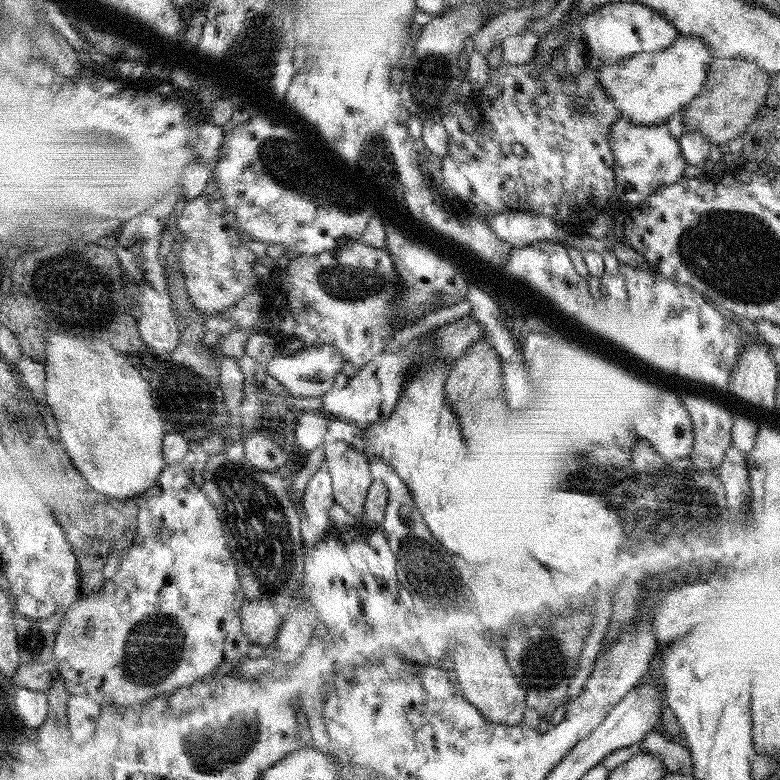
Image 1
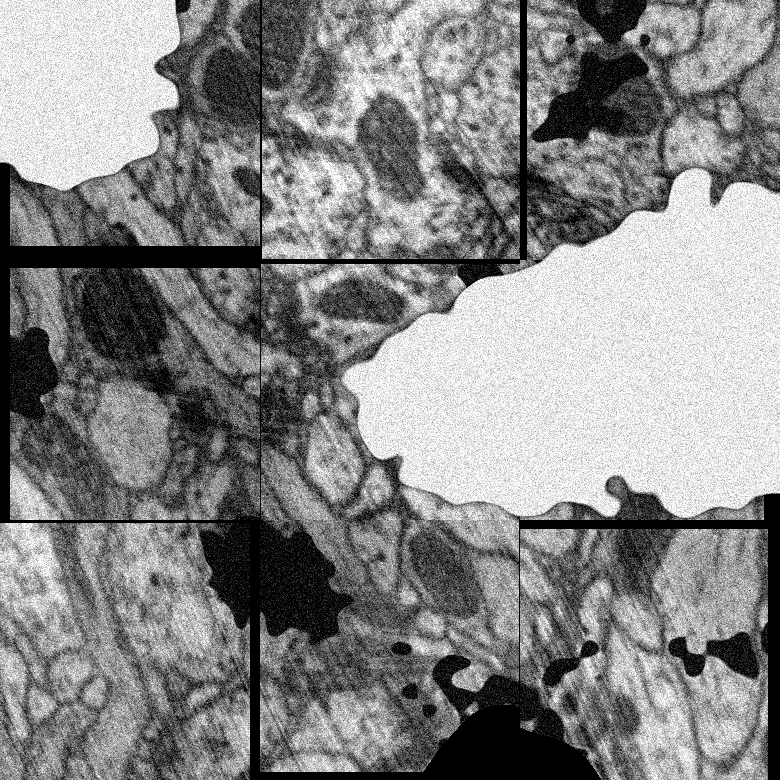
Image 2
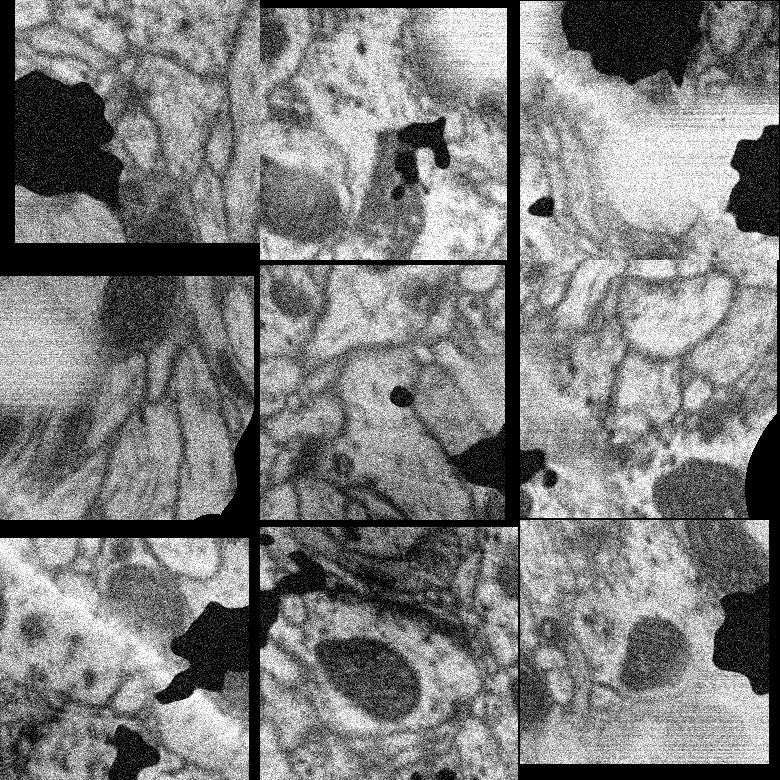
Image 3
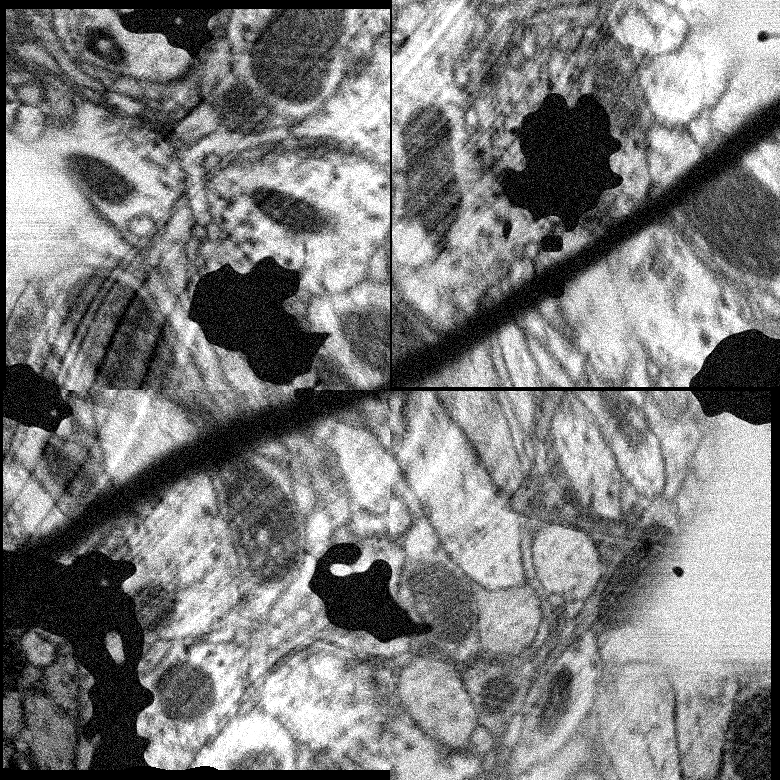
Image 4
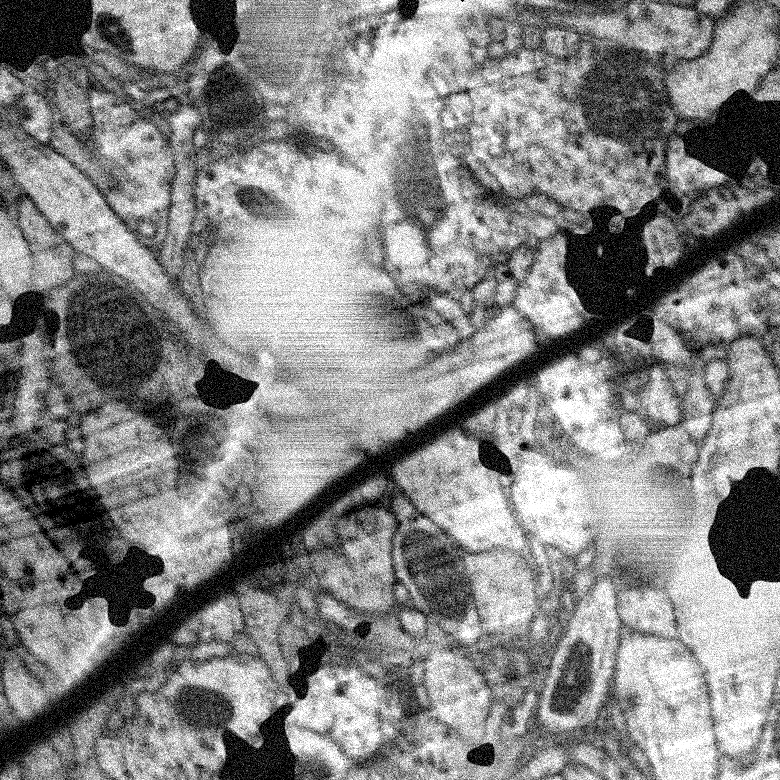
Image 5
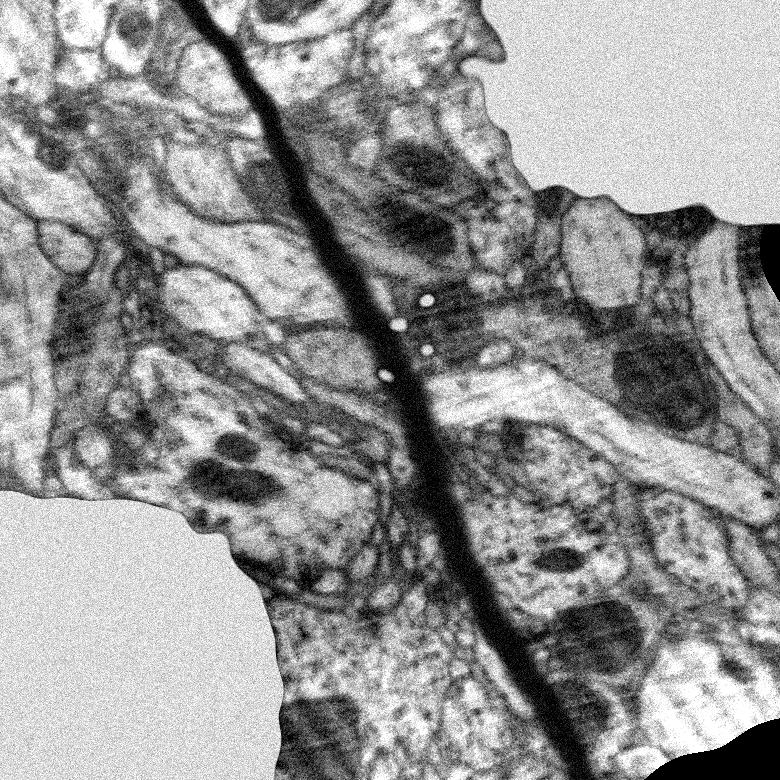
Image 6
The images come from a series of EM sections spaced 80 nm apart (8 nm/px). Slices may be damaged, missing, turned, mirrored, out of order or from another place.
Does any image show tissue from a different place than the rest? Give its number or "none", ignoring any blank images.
none

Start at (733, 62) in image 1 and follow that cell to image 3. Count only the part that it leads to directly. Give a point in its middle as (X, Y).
(753, 325)

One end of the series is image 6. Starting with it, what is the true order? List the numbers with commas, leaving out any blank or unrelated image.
6, 2, 5, 4, 1, 3

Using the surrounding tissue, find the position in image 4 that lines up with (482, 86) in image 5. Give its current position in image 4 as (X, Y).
(503, 83)

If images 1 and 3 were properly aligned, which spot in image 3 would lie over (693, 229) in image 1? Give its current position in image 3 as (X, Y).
(672, 480)

